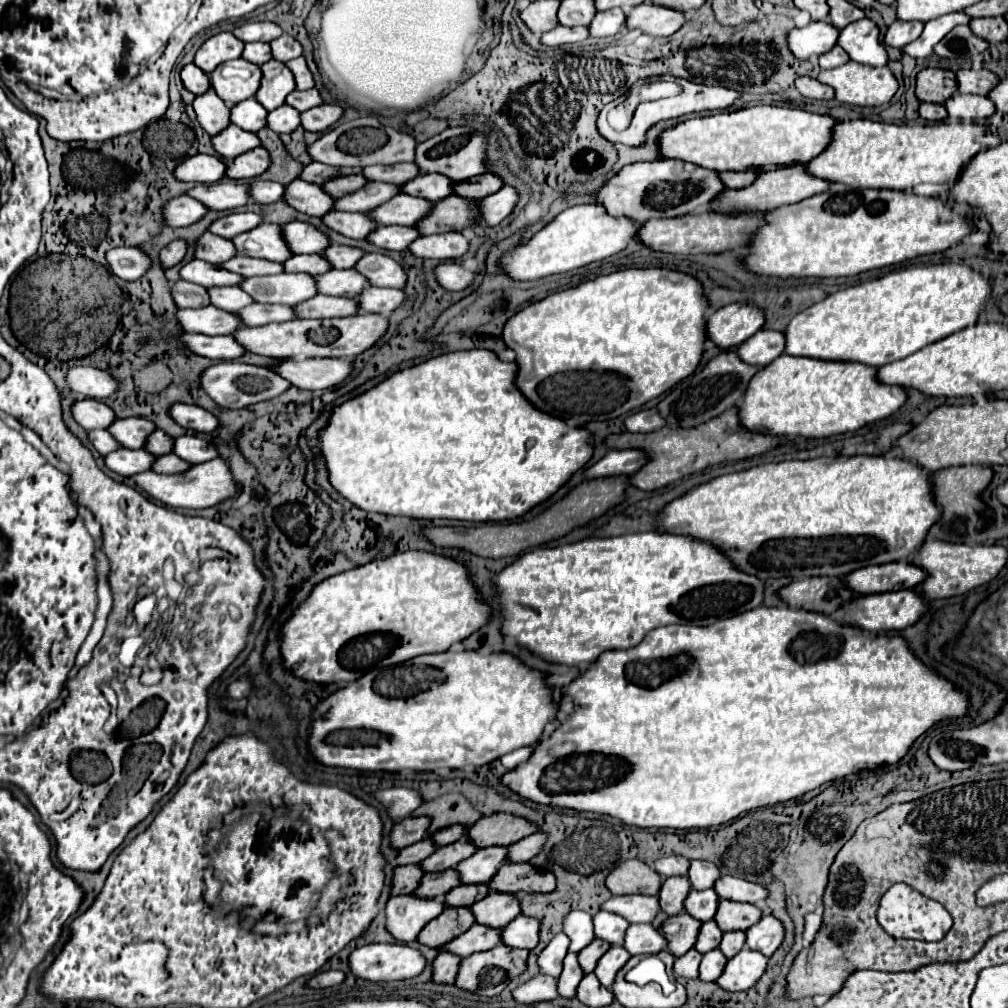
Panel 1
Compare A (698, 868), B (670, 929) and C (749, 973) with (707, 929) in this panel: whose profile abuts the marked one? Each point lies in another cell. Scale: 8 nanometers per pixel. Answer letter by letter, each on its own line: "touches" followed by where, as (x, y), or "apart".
A: apart
B: touches (696, 935)
C: apart

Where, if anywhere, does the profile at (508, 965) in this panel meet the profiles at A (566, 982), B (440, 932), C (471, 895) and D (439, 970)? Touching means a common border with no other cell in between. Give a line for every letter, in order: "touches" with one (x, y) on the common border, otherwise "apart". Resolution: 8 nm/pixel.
A: apart
B: apart
C: apart
D: touches (456, 971)

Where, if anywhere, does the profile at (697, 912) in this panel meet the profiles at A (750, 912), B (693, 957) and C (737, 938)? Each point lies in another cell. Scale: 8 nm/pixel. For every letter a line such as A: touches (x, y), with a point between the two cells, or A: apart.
A: touches (716, 908)
B: apart
C: apart

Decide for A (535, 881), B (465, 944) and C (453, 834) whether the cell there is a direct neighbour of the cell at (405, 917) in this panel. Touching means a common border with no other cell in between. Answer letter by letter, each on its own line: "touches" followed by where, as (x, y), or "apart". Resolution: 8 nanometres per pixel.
A: apart
B: apart
C: apart

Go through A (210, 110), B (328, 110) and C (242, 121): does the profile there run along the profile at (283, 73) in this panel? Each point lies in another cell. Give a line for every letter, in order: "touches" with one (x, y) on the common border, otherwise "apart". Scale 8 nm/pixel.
A: apart
B: apart
C: touches (261, 104)

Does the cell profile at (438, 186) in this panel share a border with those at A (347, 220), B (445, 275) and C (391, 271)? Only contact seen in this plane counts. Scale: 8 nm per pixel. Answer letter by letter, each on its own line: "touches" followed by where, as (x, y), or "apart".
A: apart
B: apart
C: apart

